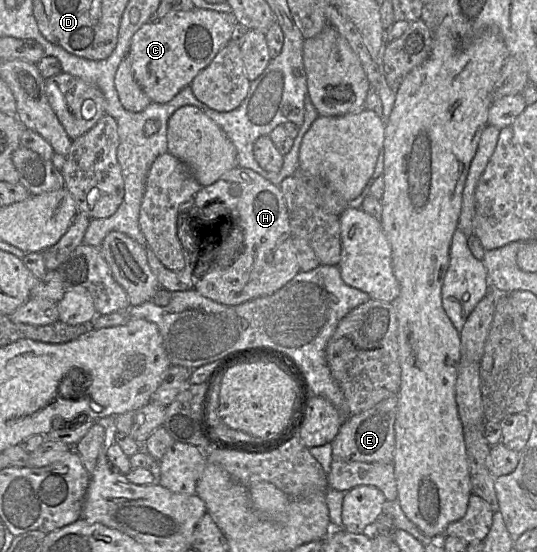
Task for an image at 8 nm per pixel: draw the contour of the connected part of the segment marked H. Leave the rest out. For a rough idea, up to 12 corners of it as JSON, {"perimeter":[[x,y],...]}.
{"perimeter":[[235,167],[194,195],[236,212],[242,251],[194,282],[224,305],[300,271],[279,186]]}

